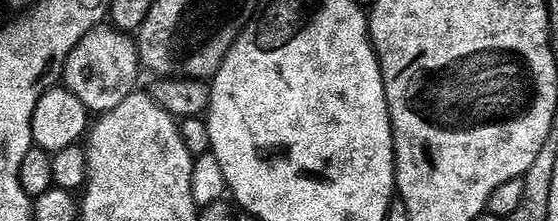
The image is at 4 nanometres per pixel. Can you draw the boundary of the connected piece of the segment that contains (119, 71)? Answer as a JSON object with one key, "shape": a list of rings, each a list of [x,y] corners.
{"shape":[[[104,23],[89,31],[77,47],[69,55],[69,59],[63,68],[62,84],[92,114],[102,115],[113,111],[113,107],[121,107],[129,95],[136,92],[141,74],[139,63],[138,44],[128,34],[120,33],[118,29],[110,24]]]}

